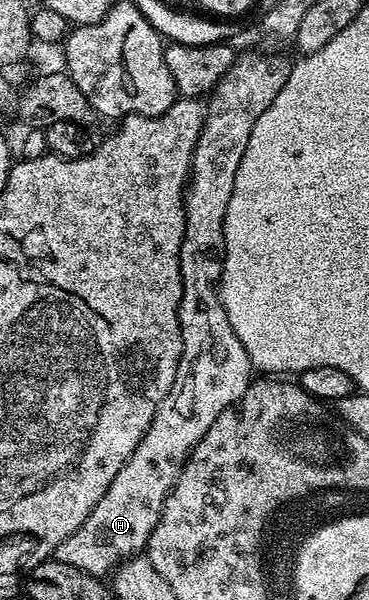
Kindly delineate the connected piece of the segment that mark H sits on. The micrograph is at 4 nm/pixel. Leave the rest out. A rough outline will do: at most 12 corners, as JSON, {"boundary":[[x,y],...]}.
{"boundary":[[242,52],[206,104],[183,197],[171,392],[54,549],[138,556],[191,451],[253,368],[219,299],[225,209],[292,64]]}

